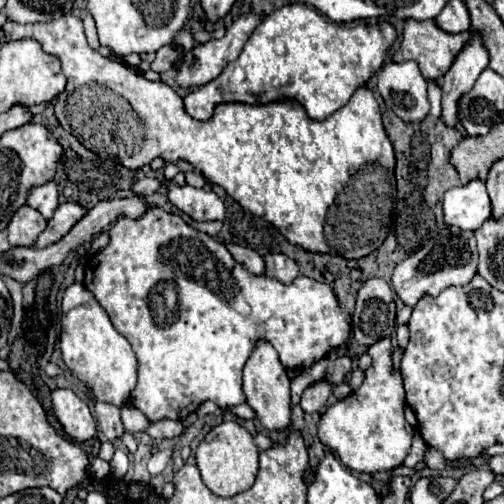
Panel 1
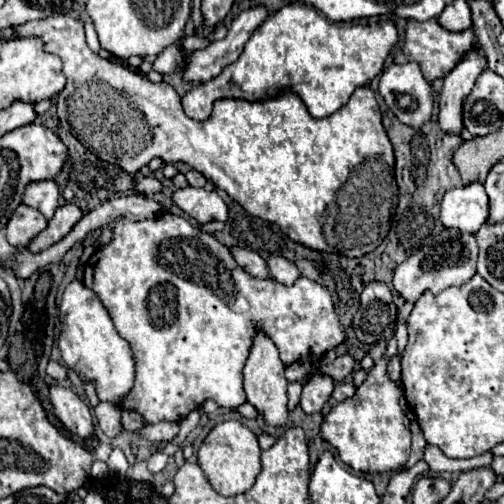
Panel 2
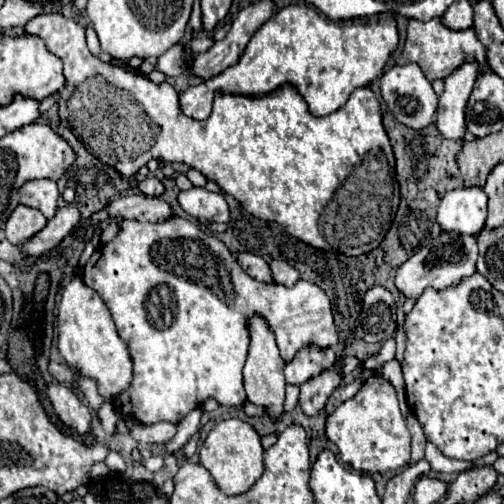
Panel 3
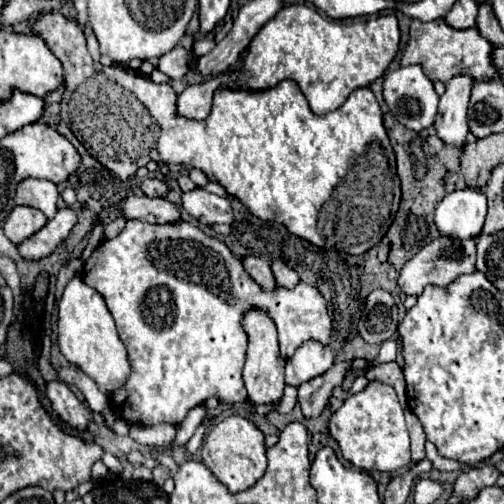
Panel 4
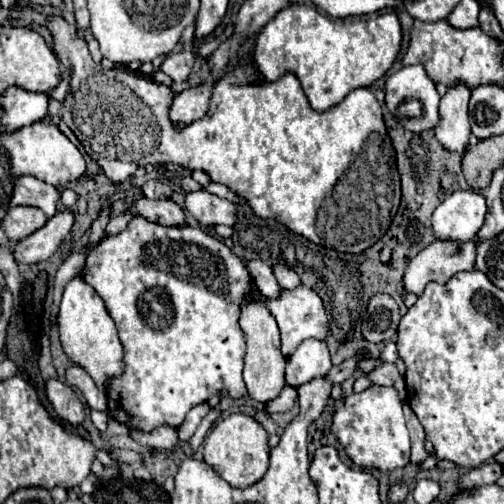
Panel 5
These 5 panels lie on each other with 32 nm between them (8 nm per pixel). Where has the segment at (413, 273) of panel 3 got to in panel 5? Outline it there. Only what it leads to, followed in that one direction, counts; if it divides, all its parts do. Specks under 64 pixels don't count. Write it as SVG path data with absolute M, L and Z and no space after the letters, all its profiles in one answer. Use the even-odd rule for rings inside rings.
M434 240L418 252L404 272L402 284L410 294L422 294L428 282L446 284L458 272L472 272L476 260L476 242Z

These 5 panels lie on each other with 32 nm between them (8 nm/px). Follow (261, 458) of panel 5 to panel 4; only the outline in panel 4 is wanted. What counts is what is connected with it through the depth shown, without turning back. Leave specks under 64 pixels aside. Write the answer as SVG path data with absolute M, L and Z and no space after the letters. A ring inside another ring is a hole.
M230 416L218 422L206 436L202 444L202 462L212 474L230 490L230 492L244 492L258 478L262 478L266 470L266 448L264 448L264 434L246 418Z

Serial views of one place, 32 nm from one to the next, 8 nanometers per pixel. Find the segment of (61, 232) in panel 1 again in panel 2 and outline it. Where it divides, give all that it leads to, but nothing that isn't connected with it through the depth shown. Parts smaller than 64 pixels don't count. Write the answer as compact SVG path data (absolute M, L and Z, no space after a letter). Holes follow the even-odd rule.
M64 204L56 210L54 218L48 220L48 226L46 230L42 230L30 244L28 244L28 250L32 252L40 252L52 244L56 244L58 240L62 240L70 230L72 226L82 218L82 210L76 206L76 204Z

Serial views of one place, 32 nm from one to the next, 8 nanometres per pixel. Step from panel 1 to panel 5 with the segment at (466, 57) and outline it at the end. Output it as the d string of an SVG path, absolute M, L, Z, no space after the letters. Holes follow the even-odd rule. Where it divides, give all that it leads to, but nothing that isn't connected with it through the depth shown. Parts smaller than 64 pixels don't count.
M464 82L448 86L448 92L440 100L440 124L434 128L438 142L458 154L464 154L470 136L468 100L470 88Z

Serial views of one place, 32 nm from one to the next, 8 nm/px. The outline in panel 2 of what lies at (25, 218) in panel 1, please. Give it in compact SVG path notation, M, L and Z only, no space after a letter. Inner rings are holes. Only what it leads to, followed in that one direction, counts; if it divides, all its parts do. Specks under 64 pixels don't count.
M22 204L8 220L8 226L6 226L8 242L16 248L24 248L46 228L46 224L48 224L46 218L38 210Z

